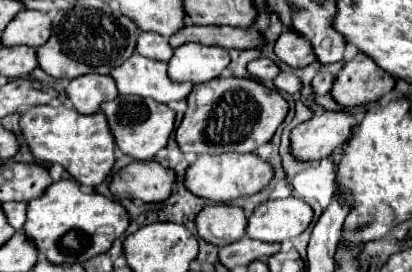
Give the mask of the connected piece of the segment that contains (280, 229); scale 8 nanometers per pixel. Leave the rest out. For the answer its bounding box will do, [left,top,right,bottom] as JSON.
[247,196,313,242]

